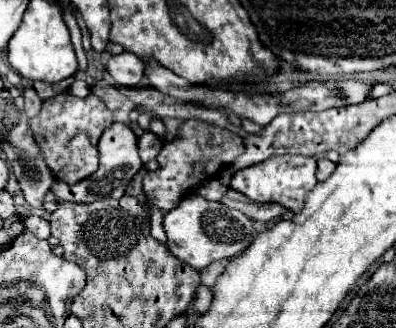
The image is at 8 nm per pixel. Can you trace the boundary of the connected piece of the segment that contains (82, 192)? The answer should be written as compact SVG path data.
M113 123L99 141L99 169L91 177L79 181L73 187L69 187L65 181L55 181L55 185L51 185L51 193L55 195L57 201L73 201L73 203L91 203L103 197L123 197L127 183L133 179L133 175L141 167L143 167L143 161L137 151L135 131L129 125Z

